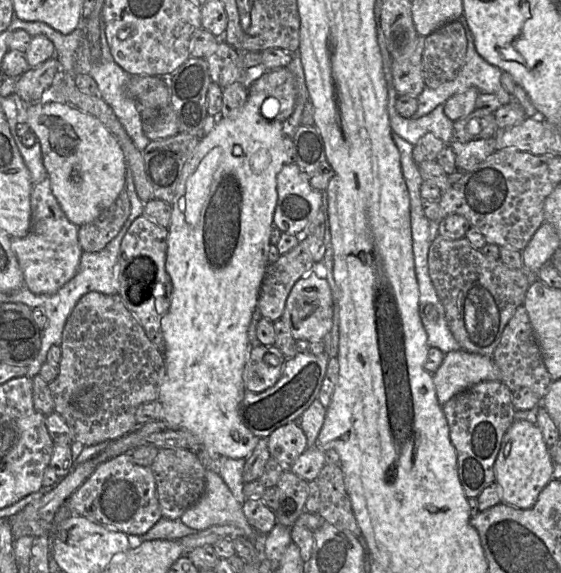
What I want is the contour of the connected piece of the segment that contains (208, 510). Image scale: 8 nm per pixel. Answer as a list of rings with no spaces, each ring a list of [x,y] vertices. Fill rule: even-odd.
[[[206,470],[205,481],[206,487],[201,498],[181,516],[183,524],[196,531],[214,525],[234,525],[244,530],[246,538],[252,543],[258,535],[267,536],[250,525],[243,512],[243,505],[235,499],[220,474]]]

